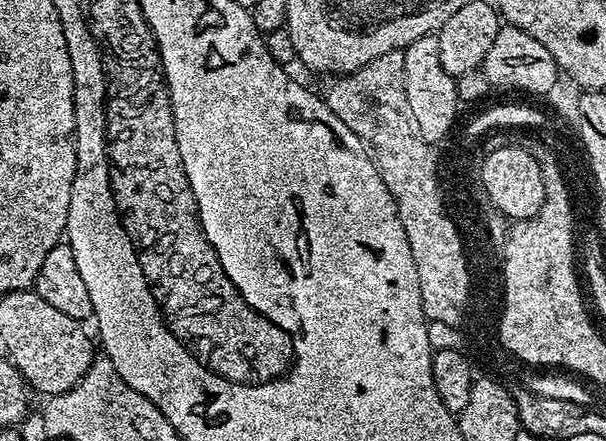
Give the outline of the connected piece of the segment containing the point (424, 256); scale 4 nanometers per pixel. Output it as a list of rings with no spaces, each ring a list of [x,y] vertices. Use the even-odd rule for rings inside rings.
[[[402,50],[381,53],[361,69],[335,77],[327,87],[325,98],[329,109],[366,147],[368,155],[375,163],[385,189],[395,199],[405,229],[409,237],[409,249],[413,249],[413,261],[417,265],[417,281],[421,285],[423,312],[430,321],[455,323],[463,311],[466,298],[466,271],[459,243],[451,223],[444,219],[439,207],[439,191],[435,191],[435,174],[430,167],[431,151],[423,147],[414,132],[411,120],[411,106],[405,93],[405,57]]]

